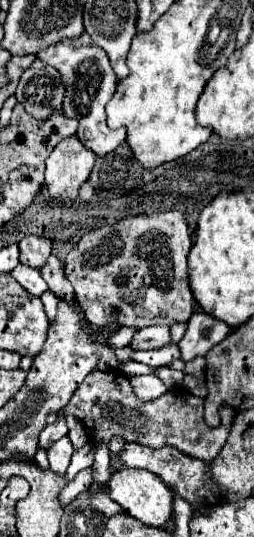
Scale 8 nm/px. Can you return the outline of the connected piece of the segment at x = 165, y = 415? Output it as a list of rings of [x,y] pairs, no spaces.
[[[91,371],[89,377],[77,387],[77,393],[73,393],[69,405],[65,407],[65,413],[75,415],[77,419],[83,419],[89,427],[89,439],[93,445],[105,443],[109,445],[111,437],[119,435],[127,443],[139,443],[151,449],[161,449],[165,445],[179,449],[181,453],[211,463],[221,447],[227,441],[227,435],[236,414],[231,407],[220,407],[221,427],[211,429],[203,421],[203,401],[199,397],[193,397],[191,393],[183,391],[179,387],[177,391],[169,391],[153,401],[141,401],[135,397],[133,387],[129,383],[129,377],[121,371]]]

